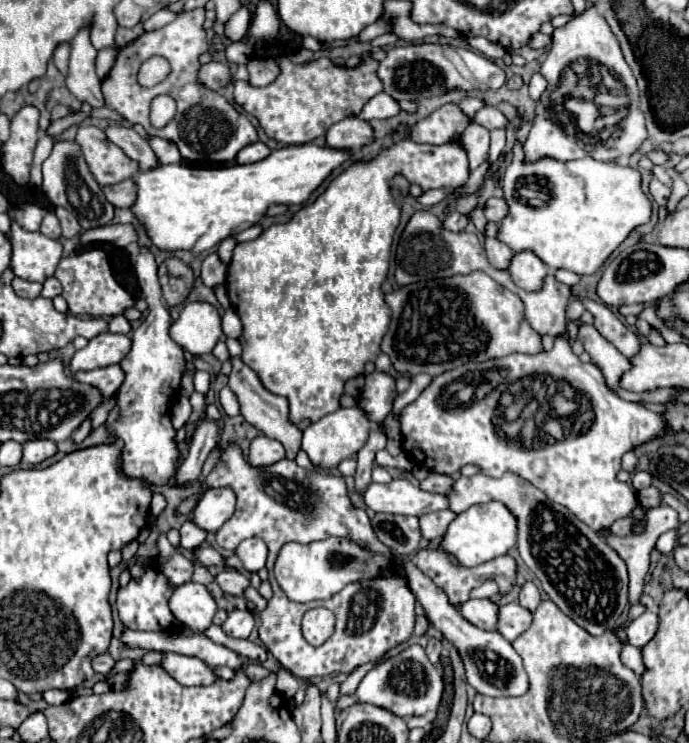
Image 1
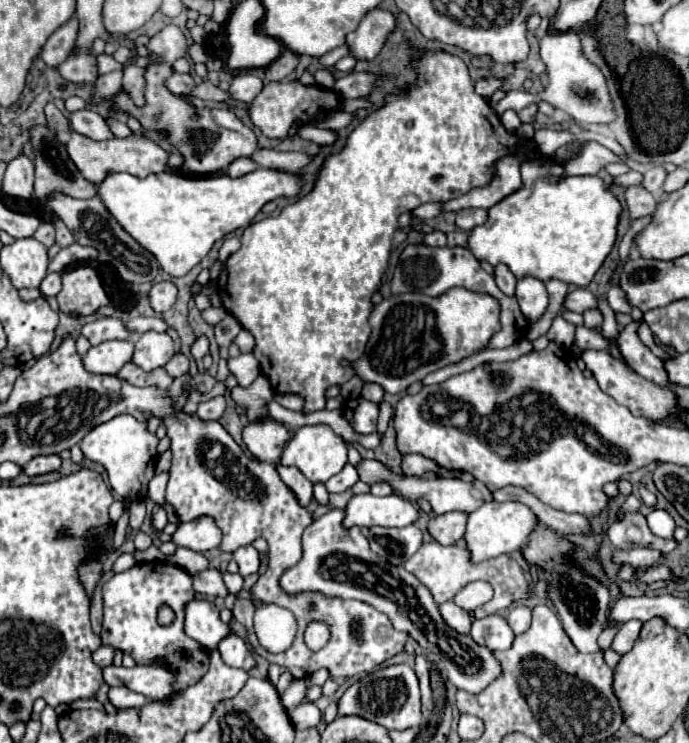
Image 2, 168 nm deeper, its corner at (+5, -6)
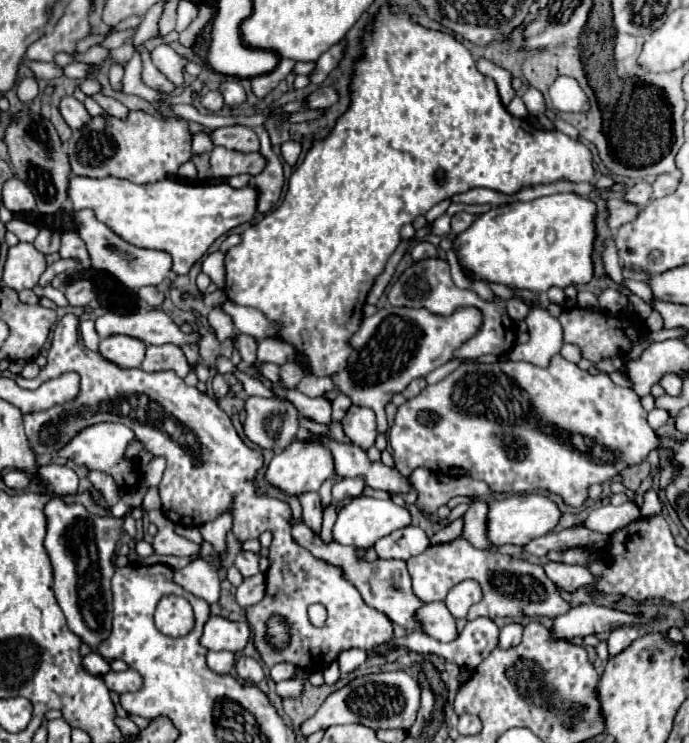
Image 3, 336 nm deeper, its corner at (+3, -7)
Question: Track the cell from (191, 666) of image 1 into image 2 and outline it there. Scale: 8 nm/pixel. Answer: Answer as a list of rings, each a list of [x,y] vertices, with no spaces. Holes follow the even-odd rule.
[[[110,665],[104,667],[104,681],[110,687],[122,685],[136,693],[142,693],[150,701],[158,701],[172,693],[174,677],[164,667],[156,667],[156,665],[136,665],[132,669]]]

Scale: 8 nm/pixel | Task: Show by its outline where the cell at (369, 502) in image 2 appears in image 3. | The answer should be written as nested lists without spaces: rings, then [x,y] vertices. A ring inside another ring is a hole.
[[[358,496],[338,512],[338,520],[334,524],[332,534],[334,534],[336,542],[350,544],[350,546],[356,546],[356,548],[364,550],[364,548],[372,546],[378,538],[382,538],[382,536],[398,530],[398,528],[410,526],[410,522],[412,522],[412,516],[410,516],[408,508],[398,506],[392,500],[378,500],[378,498]]]

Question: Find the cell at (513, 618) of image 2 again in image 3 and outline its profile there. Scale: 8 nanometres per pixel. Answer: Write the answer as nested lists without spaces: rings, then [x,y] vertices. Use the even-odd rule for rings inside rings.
[[[510,622],[500,630],[500,648],[510,648],[510,646],[518,646],[522,642],[522,634],[524,634],[524,624],[520,622]]]

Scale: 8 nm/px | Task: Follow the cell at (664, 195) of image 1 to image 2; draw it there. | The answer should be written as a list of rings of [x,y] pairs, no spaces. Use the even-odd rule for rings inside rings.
[[[628,187],[624,193],[624,199],[626,199],[628,213],[630,213],[632,221],[646,217],[646,215],[652,215],[656,205],[658,205],[656,199],[642,187]]]

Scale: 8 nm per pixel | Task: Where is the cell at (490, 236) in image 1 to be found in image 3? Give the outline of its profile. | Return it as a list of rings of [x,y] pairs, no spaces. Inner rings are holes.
[[[510,298],[506,302],[508,306],[508,314],[512,320],[522,320],[526,316],[526,310],[528,310],[528,304],[522,300],[522,298]]]

